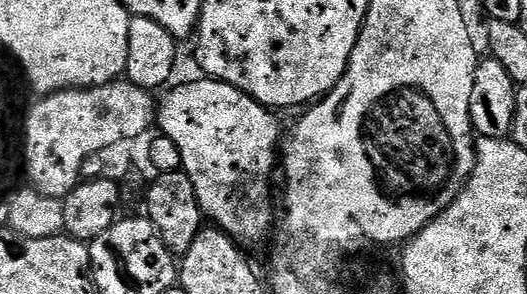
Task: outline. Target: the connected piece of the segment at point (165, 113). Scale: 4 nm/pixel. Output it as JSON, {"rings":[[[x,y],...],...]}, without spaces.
{"rings":[[[202,80],[187,81],[184,85],[172,84],[160,101],[158,98],[157,129],[159,125],[158,132],[173,139],[181,150],[182,172],[193,183],[193,191],[197,191],[197,203],[204,218],[236,245],[252,251],[270,239],[271,228],[277,225],[277,209],[271,206],[271,172],[274,169],[276,172],[277,154],[281,149],[279,121],[275,118],[278,116],[229,83]]]}

